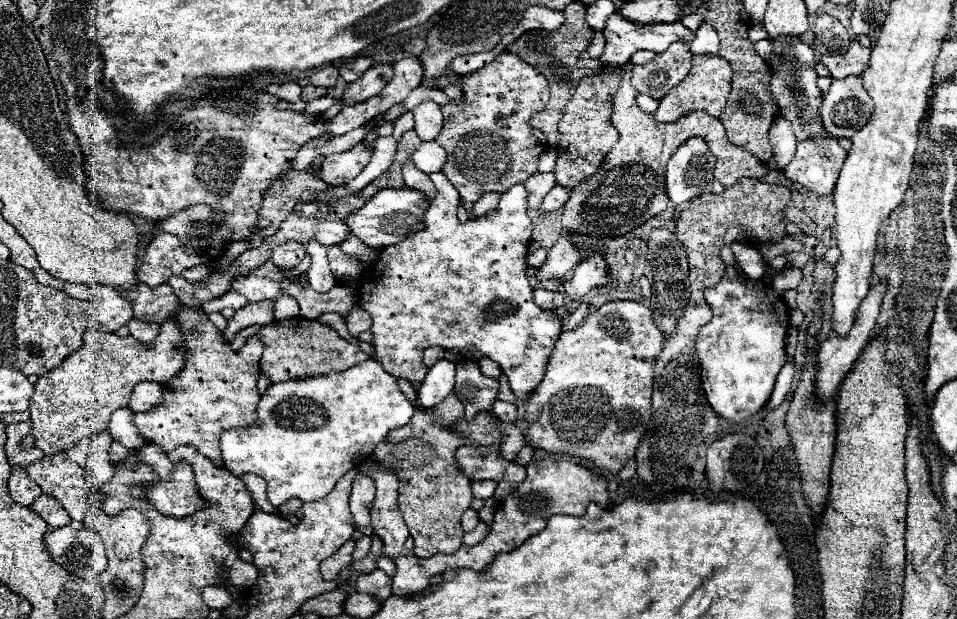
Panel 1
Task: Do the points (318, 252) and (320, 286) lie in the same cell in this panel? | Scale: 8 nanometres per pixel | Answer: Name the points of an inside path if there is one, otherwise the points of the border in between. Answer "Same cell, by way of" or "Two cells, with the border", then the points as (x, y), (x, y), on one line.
Same cell, by way of (316, 270)

